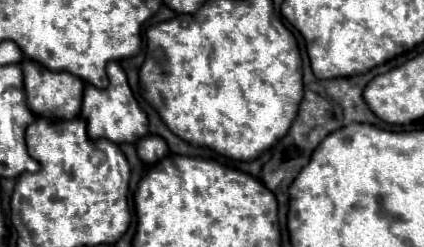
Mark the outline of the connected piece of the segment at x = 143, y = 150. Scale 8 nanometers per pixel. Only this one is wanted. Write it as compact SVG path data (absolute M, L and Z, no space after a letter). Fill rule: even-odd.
M145 136L137 144L137 154L145 164L155 164L157 160L165 158L169 154L167 142L161 136Z

